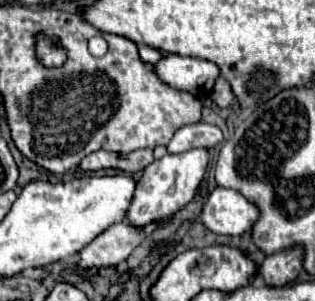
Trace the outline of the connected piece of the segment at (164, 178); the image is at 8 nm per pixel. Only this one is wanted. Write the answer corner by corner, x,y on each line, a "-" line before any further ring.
190,149
178,155
164,155
162,159
152,161
140,181
136,183
136,193
132,199
132,205
128,209
128,219
134,225
142,225
142,223
152,223
154,219
162,219
162,215
166,215
166,219
162,219
162,223
170,221
172,215
182,209
188,201
192,201
200,181
206,175
206,167
208,167
208,151
206,149

